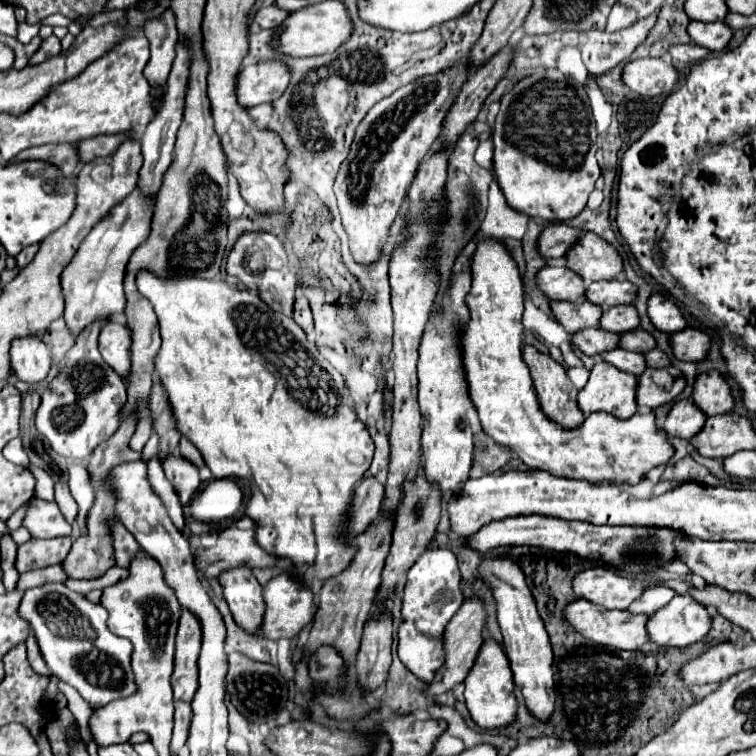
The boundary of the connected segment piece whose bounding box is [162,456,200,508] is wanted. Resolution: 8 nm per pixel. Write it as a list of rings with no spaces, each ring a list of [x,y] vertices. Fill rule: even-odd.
[[[172,456],[168,458],[168,462],[162,464],[166,478],[172,482],[182,508],[188,506],[188,502],[192,500],[192,496],[196,494],[196,490],[200,488],[200,476],[198,476],[198,468],[194,464],[190,464],[188,460],[180,458],[180,456]]]

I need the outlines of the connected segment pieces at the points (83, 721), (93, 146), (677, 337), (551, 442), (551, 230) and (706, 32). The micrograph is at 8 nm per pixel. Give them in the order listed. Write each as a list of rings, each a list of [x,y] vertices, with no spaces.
[[[60,681],[58,684],[60,692],[62,692],[67,701],[67,707],[70,709],[76,718],[79,726],[80,734],[86,747],[88,747],[91,740],[91,733],[89,729],[89,719],[93,713],[92,707],[80,696],[80,694],[70,685]]]
[[[132,132],[102,134],[102,136],[96,136],[96,138],[88,138],[88,140],[78,144],[80,146],[80,160],[82,162],[90,162],[90,160],[94,160],[98,156],[110,156],[128,138],[132,138]]]
[[[684,328],[684,330],[670,334],[670,346],[672,346],[672,352],[678,360],[700,362],[708,354],[710,336],[696,330],[696,328]]]
[[[484,238],[476,252],[472,254],[472,290],[466,298],[470,308],[470,322],[464,326],[464,370],[470,386],[470,398],[478,410],[484,432],[494,438],[496,444],[510,448],[516,456],[532,470],[544,470],[552,476],[588,480],[592,484],[614,482],[614,484],[636,484],[640,482],[640,474],[650,470],[652,466],[666,464],[674,448],[666,440],[666,436],[656,428],[654,414],[634,414],[628,420],[618,420],[608,412],[592,412],[578,428],[568,430],[560,424],[552,422],[540,410],[536,390],[532,386],[530,370],[522,362],[522,312],[524,312],[524,296],[522,296],[522,280],[512,260],[510,252],[496,238]]]
[[[550,224],[542,230],[542,234],[538,236],[538,252],[540,256],[548,258],[560,258],[566,254],[568,246],[572,246],[572,242],[576,242],[576,238],[582,232],[566,226],[566,224]]]
[[[690,22],[688,36],[698,46],[704,46],[712,52],[722,52],[732,38],[732,30],[724,22]]]

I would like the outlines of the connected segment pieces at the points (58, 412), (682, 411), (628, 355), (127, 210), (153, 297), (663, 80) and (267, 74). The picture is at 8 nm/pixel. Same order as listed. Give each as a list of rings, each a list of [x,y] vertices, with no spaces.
[[[104,322],[88,326],[84,334],[76,340],[72,350],[60,364],[58,376],[52,380],[50,388],[42,394],[42,404],[36,414],[36,430],[44,434],[52,448],[66,458],[82,460],[88,458],[94,448],[108,440],[122,422],[122,408],[126,404],[126,384],[124,380],[102,360],[98,352],[98,334]]]
[[[678,400],[666,414],[664,432],[676,438],[692,438],[700,426],[704,426],[706,414],[692,400]]]
[[[614,348],[614,350],[602,352],[602,354],[598,354],[598,356],[600,356],[604,362],[616,366],[618,370],[630,372],[630,374],[634,374],[634,376],[642,374],[642,370],[646,368],[644,356],[642,356],[642,354],[636,354],[636,352],[626,352],[626,350]]]
[[[134,188],[124,202],[116,204],[82,240],[72,262],[64,268],[60,286],[66,300],[64,320],[72,336],[78,336],[88,324],[96,320],[112,320],[116,314],[124,314],[126,296],[124,296],[124,276],[126,264],[132,252],[148,240],[150,222],[154,216],[156,198],[144,198],[140,188]]]
[[[140,270],[136,274],[136,288],[144,298],[148,298],[152,302],[154,312],[158,316],[162,346],[154,358],[154,368],[156,368],[160,384],[166,392],[166,398],[170,402],[170,410],[176,420],[176,430],[202,452],[204,462],[212,470],[214,478],[230,478],[230,476],[246,478],[256,488],[256,500],[250,500],[246,504],[246,516],[250,516],[258,524],[256,542],[260,542],[260,546],[264,546],[264,550],[272,550],[272,554],[290,558],[292,564],[296,564],[296,566],[308,564],[308,570],[302,576],[302,580],[308,586],[312,584],[312,578],[324,580],[324,578],[330,578],[330,576],[342,572],[348,566],[348,562],[352,560],[352,554],[356,554],[356,548],[348,546],[350,538],[344,538],[344,534],[346,534],[346,514],[344,512],[348,510],[356,482],[360,482],[362,474],[370,468],[372,454],[374,454],[374,442],[372,442],[366,426],[358,420],[356,412],[348,404],[344,378],[340,374],[336,374],[336,370],[326,362],[326,358],[318,352],[316,344],[308,342],[304,330],[292,318],[284,318],[284,314],[274,312],[254,292],[230,288],[224,280],[160,278],[160,276],[152,274],[150,270]]]
[[[640,58],[624,66],[622,82],[636,94],[660,96],[674,90],[678,72],[662,58]]]
[[[266,60],[246,66],[238,74],[238,102],[246,108],[274,102],[290,84],[290,68],[280,60]]]

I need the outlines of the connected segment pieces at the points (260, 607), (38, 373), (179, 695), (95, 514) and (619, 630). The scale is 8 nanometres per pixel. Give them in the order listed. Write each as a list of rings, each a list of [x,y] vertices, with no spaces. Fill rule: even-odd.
[[[238,566],[220,574],[220,582],[224,582],[224,598],[232,610],[236,624],[252,634],[260,634],[260,624],[264,618],[264,598],[262,586],[254,578],[248,566]]]
[[[22,338],[10,348],[14,376],[22,382],[42,382],[50,370],[50,350],[40,338]]]
[[[184,608],[176,634],[176,658],[172,674],[172,688],[176,700],[190,702],[198,690],[200,644],[202,644],[200,620],[190,610]]]
[[[98,488],[88,516],[88,534],[74,540],[70,554],[62,562],[68,578],[98,578],[114,566],[112,538],[108,538],[108,530],[104,530],[104,514],[112,514],[112,498]]]
[[[574,600],[564,608],[564,620],[584,638],[606,646],[606,648],[616,648],[616,650],[636,650],[642,644],[648,642],[646,634],[646,622],[648,616],[644,614],[628,614],[626,610],[606,610],[602,606],[596,606],[592,602],[584,600]]]

